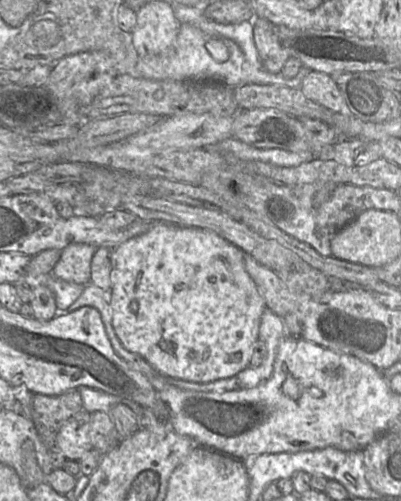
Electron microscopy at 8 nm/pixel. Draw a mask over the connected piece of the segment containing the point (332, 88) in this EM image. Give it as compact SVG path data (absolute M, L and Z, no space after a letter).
M309 71L300 89L307 98L330 111L343 116L351 116L336 82L330 75Z

